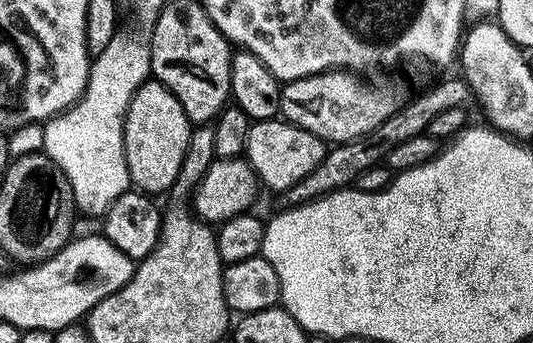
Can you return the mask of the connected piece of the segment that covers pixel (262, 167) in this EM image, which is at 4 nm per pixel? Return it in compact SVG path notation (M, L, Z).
M281 117L273 119L260 119L251 122L246 138L244 158L249 163L258 182L275 193L281 193L296 185L296 181L304 181L316 165L325 157L328 147L323 139L308 133L308 129L300 129L294 123L287 123Z

